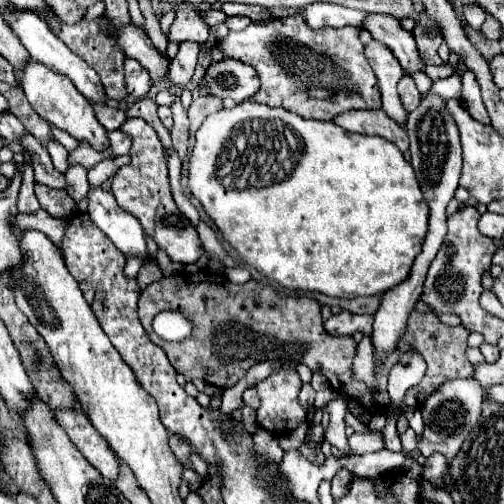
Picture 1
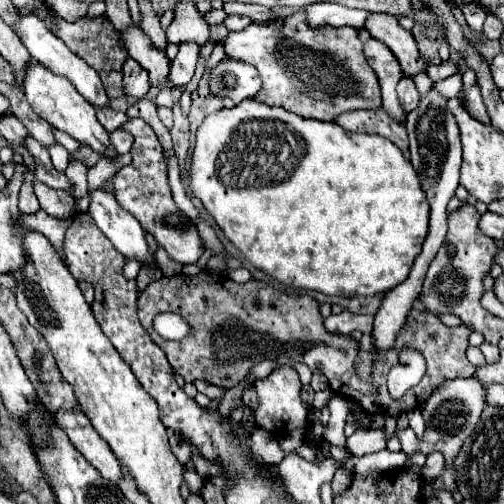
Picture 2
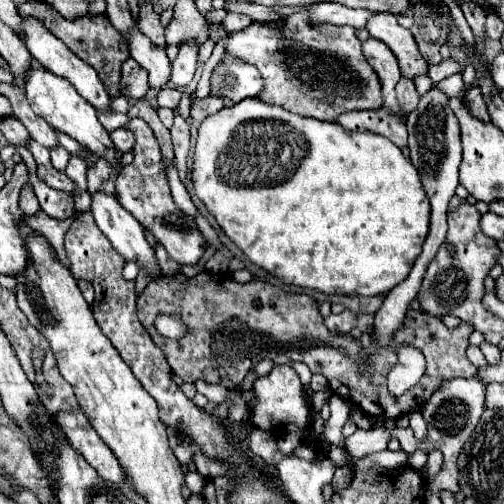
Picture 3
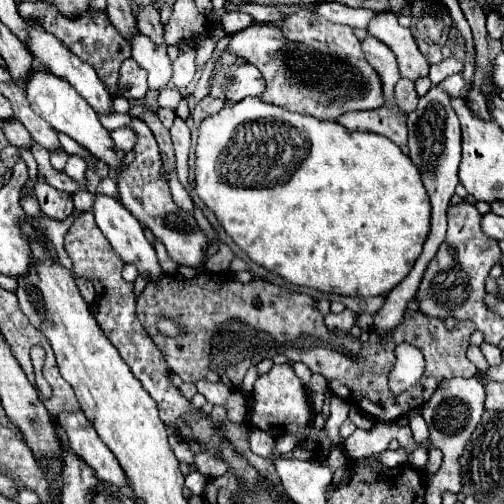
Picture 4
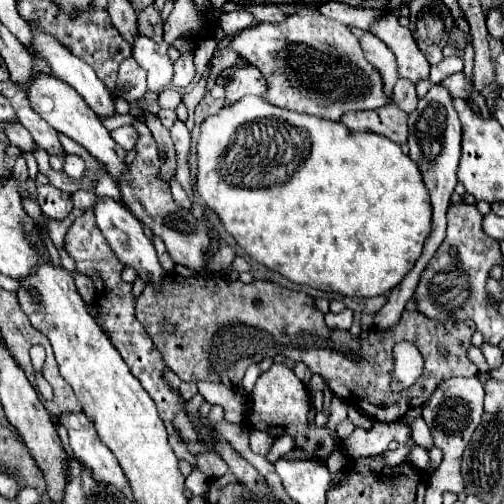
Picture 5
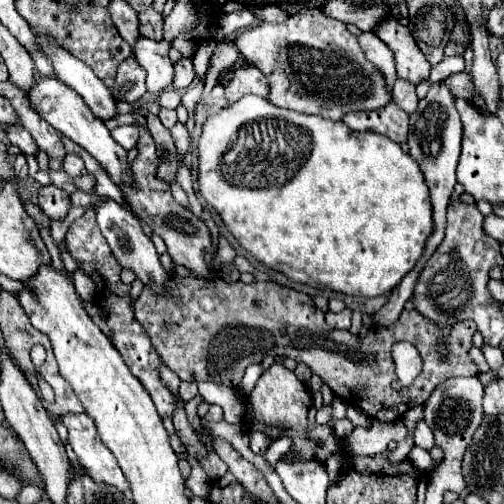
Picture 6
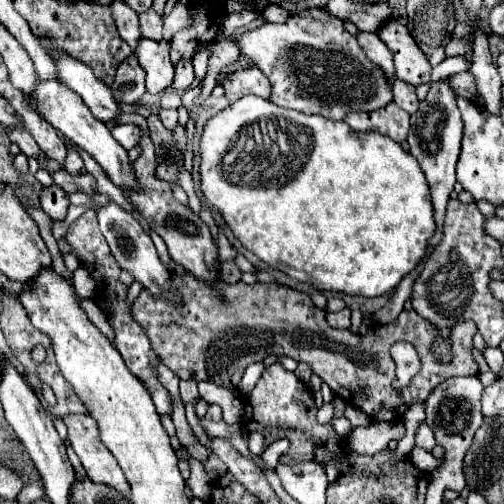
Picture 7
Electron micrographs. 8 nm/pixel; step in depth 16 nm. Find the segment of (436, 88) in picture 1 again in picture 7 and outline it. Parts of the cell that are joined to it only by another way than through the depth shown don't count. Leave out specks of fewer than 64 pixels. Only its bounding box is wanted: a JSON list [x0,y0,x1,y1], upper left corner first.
[450,70,478,100]

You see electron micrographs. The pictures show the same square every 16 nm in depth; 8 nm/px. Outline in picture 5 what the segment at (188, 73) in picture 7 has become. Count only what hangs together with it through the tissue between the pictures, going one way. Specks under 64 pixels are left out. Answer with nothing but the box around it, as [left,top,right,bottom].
[172,52,194,88]

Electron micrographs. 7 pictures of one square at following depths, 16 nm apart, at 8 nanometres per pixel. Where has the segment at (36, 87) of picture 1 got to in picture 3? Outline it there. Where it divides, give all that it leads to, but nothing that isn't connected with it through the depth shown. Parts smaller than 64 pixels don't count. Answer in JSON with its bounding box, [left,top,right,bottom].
[26,64,122,166]

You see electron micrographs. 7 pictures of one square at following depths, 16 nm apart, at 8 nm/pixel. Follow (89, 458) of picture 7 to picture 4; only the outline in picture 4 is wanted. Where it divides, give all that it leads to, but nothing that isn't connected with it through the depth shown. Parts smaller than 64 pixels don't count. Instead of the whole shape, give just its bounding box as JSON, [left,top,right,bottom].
[56,412,128,490]

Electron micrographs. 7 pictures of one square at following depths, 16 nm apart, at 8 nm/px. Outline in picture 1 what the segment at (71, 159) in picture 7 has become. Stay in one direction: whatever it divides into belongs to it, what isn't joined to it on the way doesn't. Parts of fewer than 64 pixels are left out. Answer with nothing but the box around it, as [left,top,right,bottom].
[66,164,88,202]

